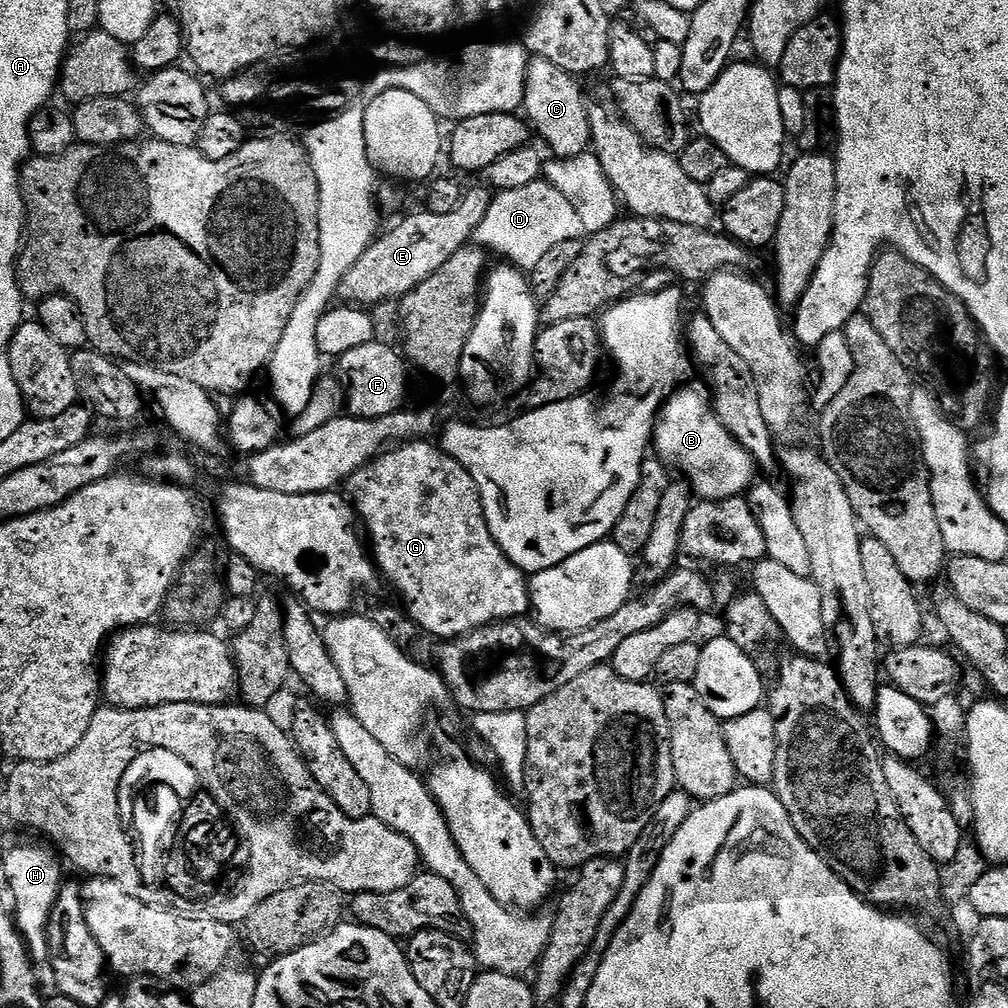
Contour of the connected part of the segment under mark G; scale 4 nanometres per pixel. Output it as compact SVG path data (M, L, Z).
M421 438L393 447L346 481L347 495L370 541L370 555L379 575L383 579L385 576L400 591L408 619L418 625L421 633L436 636L432 638L453 640L455 636L465 636L488 624L497 624L499 620L527 617L530 612L529 577L510 562L490 534L474 478L470 478L458 461L447 456L443 448L428 442Z

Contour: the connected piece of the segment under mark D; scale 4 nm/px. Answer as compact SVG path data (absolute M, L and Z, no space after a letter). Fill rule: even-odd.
M539 180L521 189L497 193L472 240L487 251L494 250L504 255L520 271L531 272L548 250L560 242L581 239L584 235L584 227L574 206L554 190L552 184Z

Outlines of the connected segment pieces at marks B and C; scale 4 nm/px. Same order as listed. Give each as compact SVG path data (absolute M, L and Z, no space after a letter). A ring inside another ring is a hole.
M688 387L677 388L657 415L654 429L655 455L673 469L681 468L688 472L687 483L700 500L743 497L757 479L756 459L732 437L730 430L717 418L709 393L703 387Z
M539 58L529 59L525 74L525 96L522 107L523 115L536 132L548 143L551 155L558 160L574 158L578 154L589 151L592 143L592 131L588 121L586 99L580 93L577 77L571 72L554 66L554 62L546 62Z

